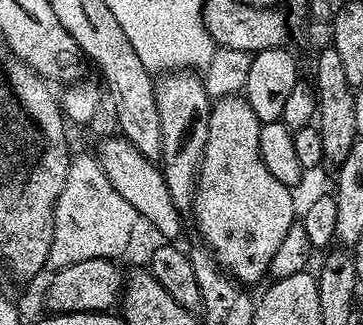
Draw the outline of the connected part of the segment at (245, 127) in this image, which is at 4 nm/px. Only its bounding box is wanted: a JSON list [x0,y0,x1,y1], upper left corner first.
[194,96,296,283]

